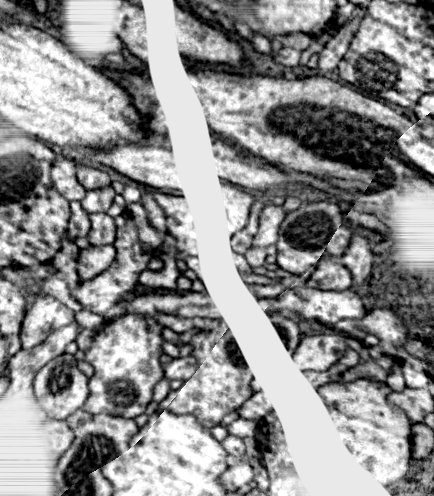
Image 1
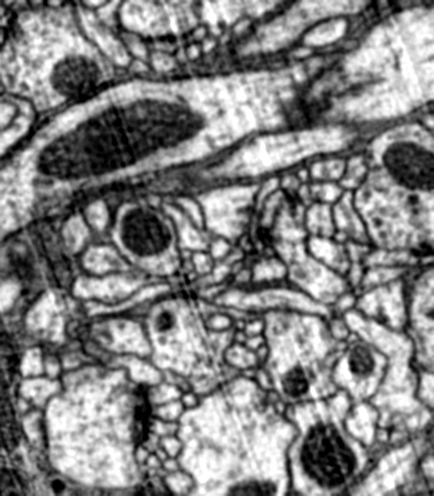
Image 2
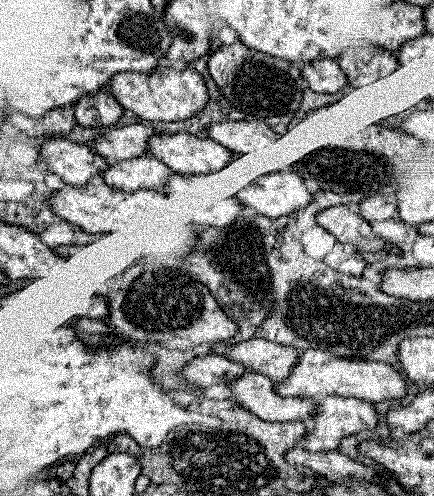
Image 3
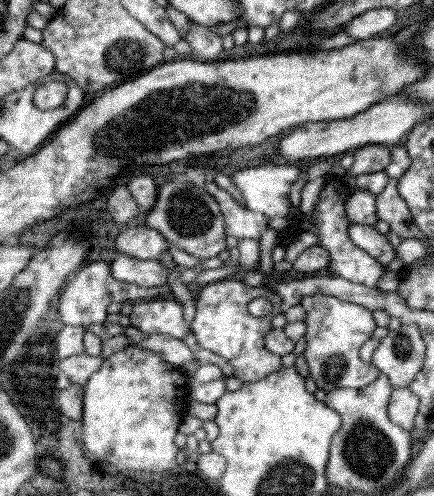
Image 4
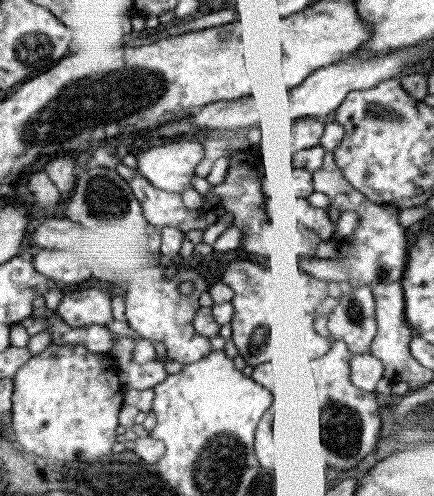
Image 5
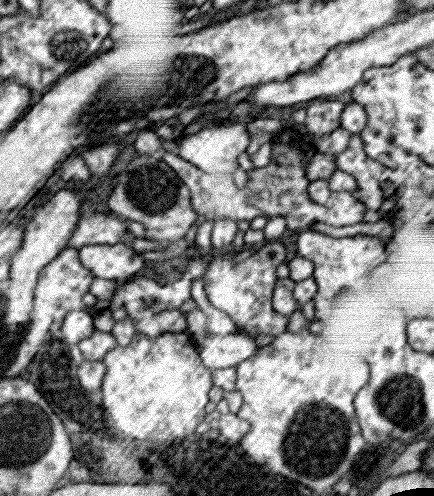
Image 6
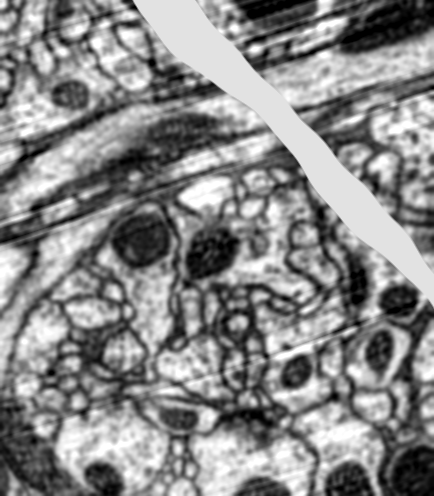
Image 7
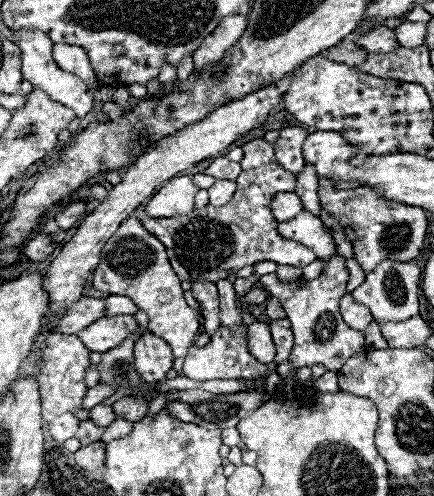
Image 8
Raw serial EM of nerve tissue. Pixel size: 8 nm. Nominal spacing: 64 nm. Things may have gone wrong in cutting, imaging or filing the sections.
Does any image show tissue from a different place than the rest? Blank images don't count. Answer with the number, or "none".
3

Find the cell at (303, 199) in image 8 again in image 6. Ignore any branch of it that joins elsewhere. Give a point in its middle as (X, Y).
(334, 144)

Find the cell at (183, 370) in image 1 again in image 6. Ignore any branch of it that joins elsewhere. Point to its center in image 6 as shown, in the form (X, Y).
(285, 304)

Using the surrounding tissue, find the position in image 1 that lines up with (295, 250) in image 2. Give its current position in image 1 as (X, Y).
(131, 262)

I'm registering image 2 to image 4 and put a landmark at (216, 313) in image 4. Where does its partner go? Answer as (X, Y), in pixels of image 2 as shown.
(173, 330)

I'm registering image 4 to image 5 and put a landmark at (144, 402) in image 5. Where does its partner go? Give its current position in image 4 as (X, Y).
(205, 418)

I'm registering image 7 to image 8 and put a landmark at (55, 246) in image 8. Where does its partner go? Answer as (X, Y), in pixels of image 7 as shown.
(65, 212)

